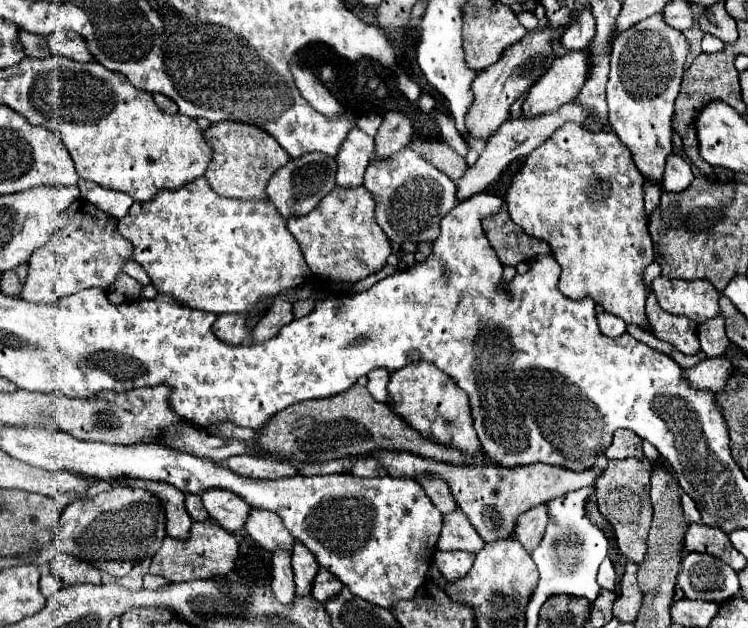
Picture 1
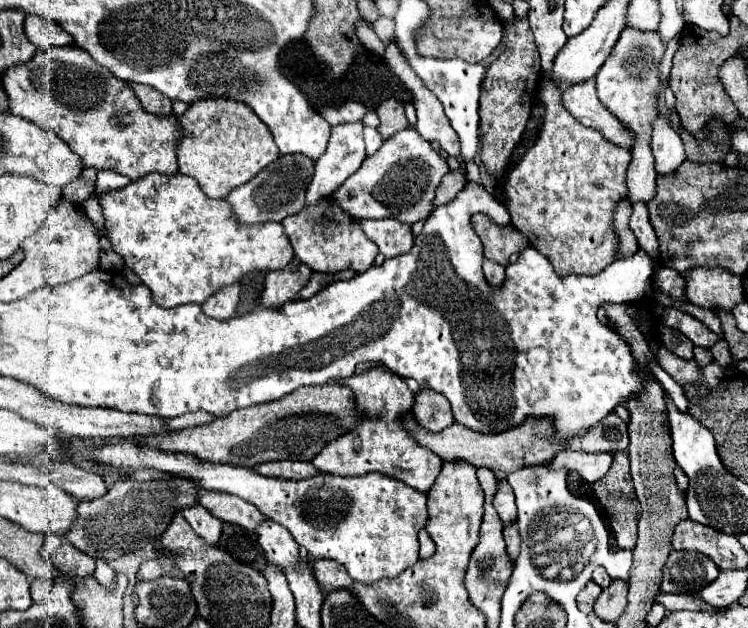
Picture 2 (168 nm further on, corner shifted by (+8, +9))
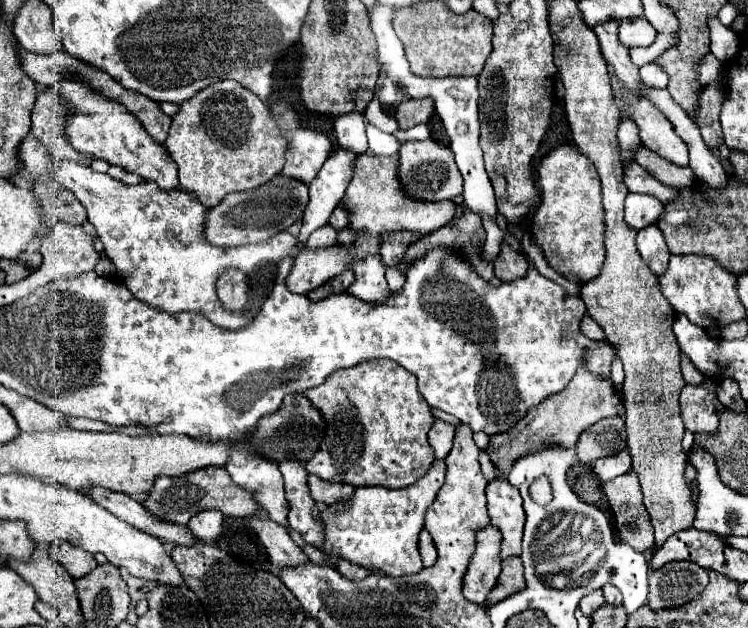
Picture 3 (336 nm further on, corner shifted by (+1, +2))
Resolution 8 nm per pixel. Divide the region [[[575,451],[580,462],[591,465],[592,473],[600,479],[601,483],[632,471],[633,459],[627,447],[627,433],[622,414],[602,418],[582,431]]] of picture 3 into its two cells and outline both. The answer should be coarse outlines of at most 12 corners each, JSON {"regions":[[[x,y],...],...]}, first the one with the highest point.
{"regions":[[[622,414],[581,432],[575,451],[591,465],[627,448]],[[628,447],[591,464],[601,483],[632,471]]]}

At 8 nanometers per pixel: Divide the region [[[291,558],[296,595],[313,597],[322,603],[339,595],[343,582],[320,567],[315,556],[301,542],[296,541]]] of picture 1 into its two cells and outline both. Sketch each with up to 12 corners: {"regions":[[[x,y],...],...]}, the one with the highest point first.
{"regions":[[[296,541],[291,558],[296,595],[312,597],[320,564]],[[320,567],[312,597],[325,603],[339,595],[343,582]]]}

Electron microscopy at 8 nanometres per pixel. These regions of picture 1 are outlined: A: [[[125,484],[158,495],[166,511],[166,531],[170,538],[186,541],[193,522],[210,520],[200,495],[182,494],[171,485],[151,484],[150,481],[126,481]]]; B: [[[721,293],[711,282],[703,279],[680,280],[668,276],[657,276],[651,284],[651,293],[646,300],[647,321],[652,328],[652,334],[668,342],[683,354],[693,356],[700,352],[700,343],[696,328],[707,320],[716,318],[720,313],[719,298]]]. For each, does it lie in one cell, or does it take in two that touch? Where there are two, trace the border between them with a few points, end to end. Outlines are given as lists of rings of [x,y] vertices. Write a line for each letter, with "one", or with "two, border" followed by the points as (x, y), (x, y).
A: two, border (186, 495), (184, 498), (184, 508), (194, 521)
B: two, border (651, 291), (655, 300), (666, 311), (686, 316), (698, 324)

